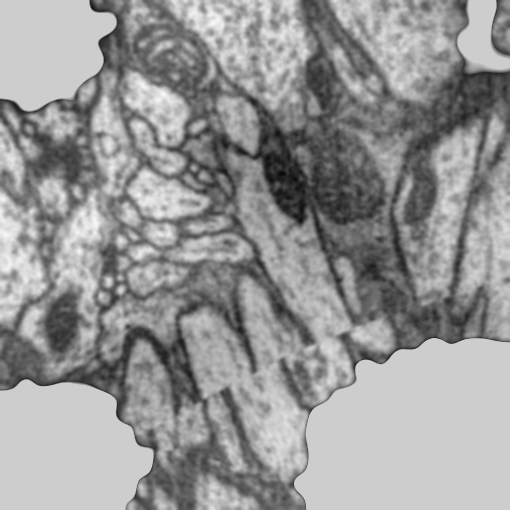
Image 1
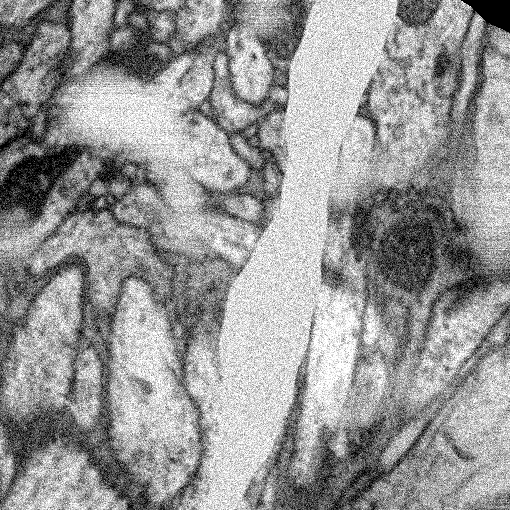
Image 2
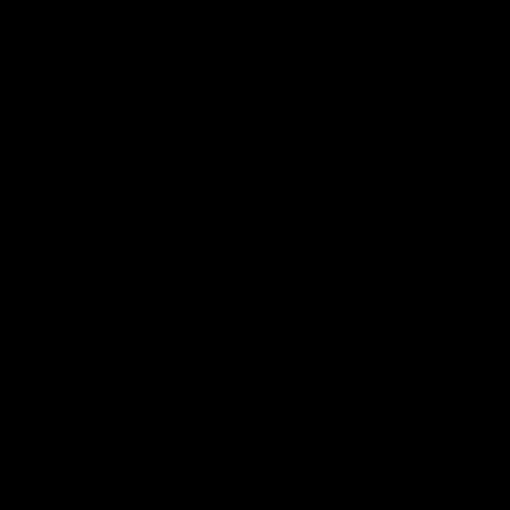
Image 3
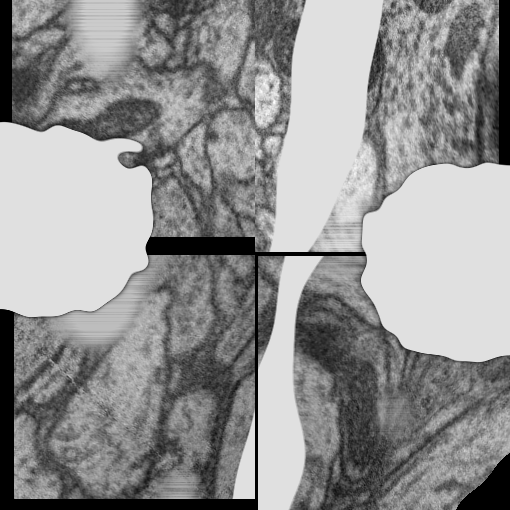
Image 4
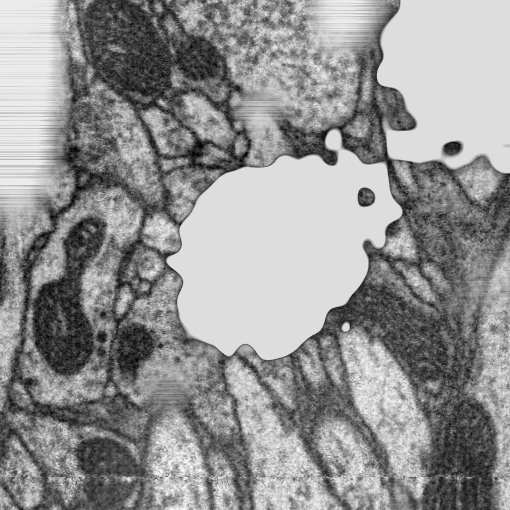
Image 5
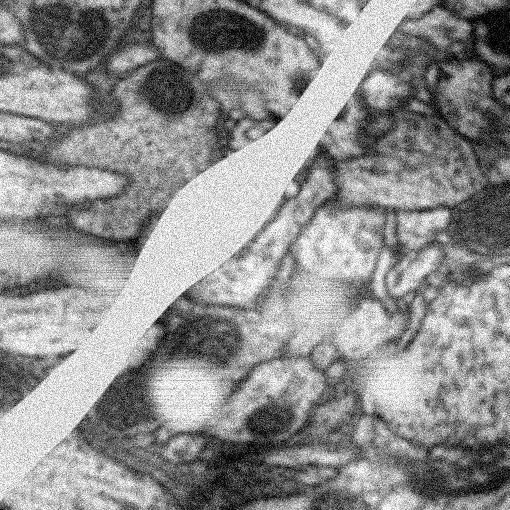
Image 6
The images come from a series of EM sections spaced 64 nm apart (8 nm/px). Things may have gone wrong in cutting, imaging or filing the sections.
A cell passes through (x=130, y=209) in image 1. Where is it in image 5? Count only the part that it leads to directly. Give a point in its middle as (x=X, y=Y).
(x=160, y=232)

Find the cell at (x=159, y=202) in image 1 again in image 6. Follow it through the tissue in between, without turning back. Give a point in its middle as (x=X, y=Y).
(x=342, y=245)

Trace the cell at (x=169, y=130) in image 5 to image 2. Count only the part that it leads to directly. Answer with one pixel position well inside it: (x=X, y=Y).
(x=230, y=113)

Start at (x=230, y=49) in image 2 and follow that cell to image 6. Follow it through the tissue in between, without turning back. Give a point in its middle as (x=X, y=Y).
(x=408, y=275)

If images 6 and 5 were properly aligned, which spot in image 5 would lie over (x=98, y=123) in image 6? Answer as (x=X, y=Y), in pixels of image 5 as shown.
(x=191, y=418)

